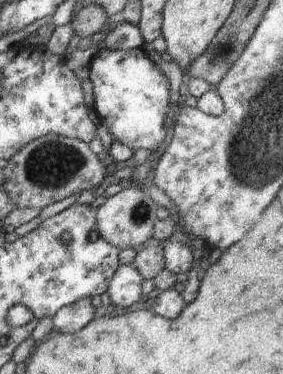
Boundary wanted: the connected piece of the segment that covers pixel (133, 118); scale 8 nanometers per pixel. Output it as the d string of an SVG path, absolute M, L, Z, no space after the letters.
M137 48L132 50L107 50L100 49L98 54L92 59L88 78L91 80L91 85L93 85L93 110L100 119L100 123L105 125L111 133L113 140L121 142L126 145L129 149L134 151L135 149L150 149L155 153L155 150L160 147L163 139L165 138L165 114L169 111L169 81L165 77L164 73L159 70L158 65L151 61L149 56L145 53L143 48Z

